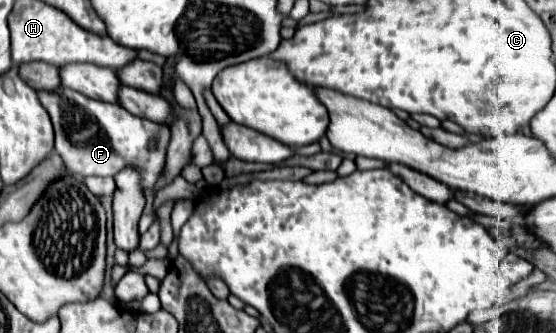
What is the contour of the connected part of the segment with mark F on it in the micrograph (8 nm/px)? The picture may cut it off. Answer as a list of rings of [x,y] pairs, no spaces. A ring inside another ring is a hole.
[[[58,87],[56,91],[38,91],[38,99],[52,119],[56,133],[56,151],[70,173],[78,177],[112,177],[122,167],[136,165],[142,173],[144,189],[152,189],[162,177],[166,165],[166,147],[170,139],[168,127],[130,115],[114,103],[102,103],[66,87]],[[152,139],[158,141],[158,149],[154,151],[148,149],[148,141]]]

